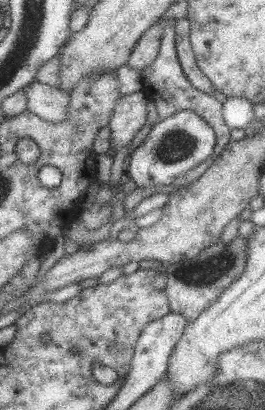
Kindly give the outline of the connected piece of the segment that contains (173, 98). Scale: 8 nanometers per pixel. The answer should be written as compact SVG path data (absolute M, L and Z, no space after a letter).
M176 19L165 21L164 35L162 35L162 42L160 43L158 56L148 68L144 68L141 72L143 79L142 92L146 98L154 102L159 116L158 120L168 118L182 110L190 110L196 112L198 115L202 115L202 118L210 123L210 126L212 126L216 133L216 146L214 146L212 156L206 158L204 162L200 162L198 166L194 166L192 170L188 170L186 174L174 178L174 182L172 182L172 185L170 186L172 189L183 186L184 184L192 183L194 180L198 180L198 178L208 170L210 164L222 154L222 150L228 146L228 143L232 141L232 138L230 137L231 128L226 124L223 116L223 104L218 101L214 95L202 93L200 90L194 88L183 72L176 50L176 29L174 29L174 27L176 27L176 22Z

